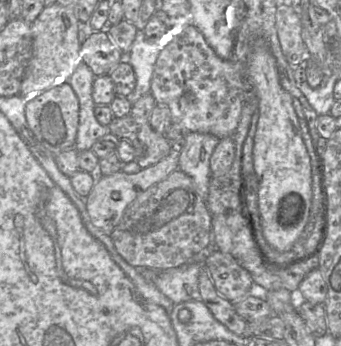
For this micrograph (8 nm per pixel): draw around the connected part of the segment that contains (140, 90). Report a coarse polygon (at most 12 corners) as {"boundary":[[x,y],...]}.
{"boundary":[[138,31],[123,59],[135,74],[131,104],[150,93],[150,79],[158,51]]}

